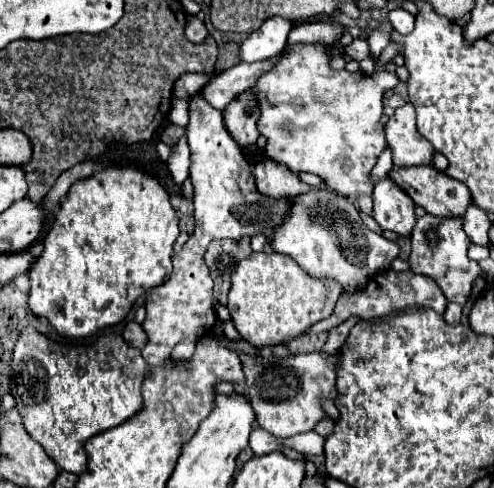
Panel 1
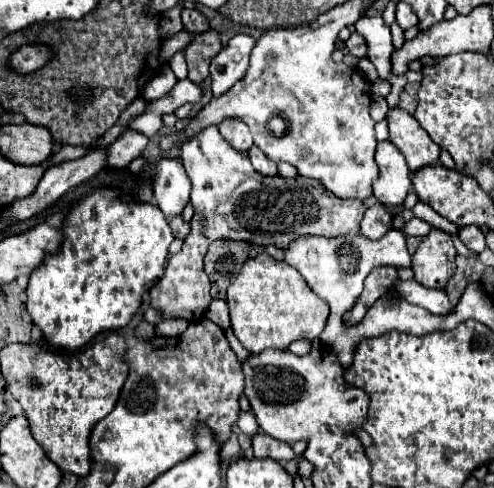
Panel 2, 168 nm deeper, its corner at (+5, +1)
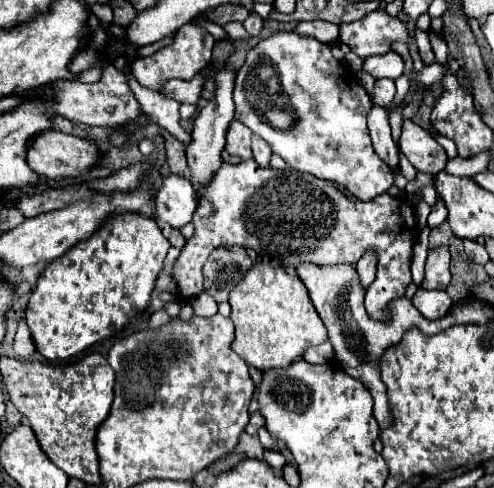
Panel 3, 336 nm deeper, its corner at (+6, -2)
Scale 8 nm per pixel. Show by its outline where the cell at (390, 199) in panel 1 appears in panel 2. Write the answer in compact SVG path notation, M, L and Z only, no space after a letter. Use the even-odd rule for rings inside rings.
M389 140L377 142L375 160L379 164L379 180L373 184L377 200L387 208L401 206L411 188L407 162L403 160L399 148L395 148Z

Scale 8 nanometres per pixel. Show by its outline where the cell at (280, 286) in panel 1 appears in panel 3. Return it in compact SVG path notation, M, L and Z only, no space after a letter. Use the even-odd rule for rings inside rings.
M254 263L244 279L230 291L232 323L236 337L232 349L256 369L286 367L294 359L300 359L306 347L326 341L326 327L308 297L308 291L300 277L286 273L280 265Z

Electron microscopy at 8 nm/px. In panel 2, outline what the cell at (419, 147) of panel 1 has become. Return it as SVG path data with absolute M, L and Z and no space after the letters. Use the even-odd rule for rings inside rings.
M389 110L389 140L403 152L411 172L439 162L441 148L407 110Z

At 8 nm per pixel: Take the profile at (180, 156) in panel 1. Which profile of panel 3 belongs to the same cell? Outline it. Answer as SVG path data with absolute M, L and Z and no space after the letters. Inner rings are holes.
M166 173L160 191L156 193L156 217L172 227L182 227L192 221L196 209L196 193L188 177Z

